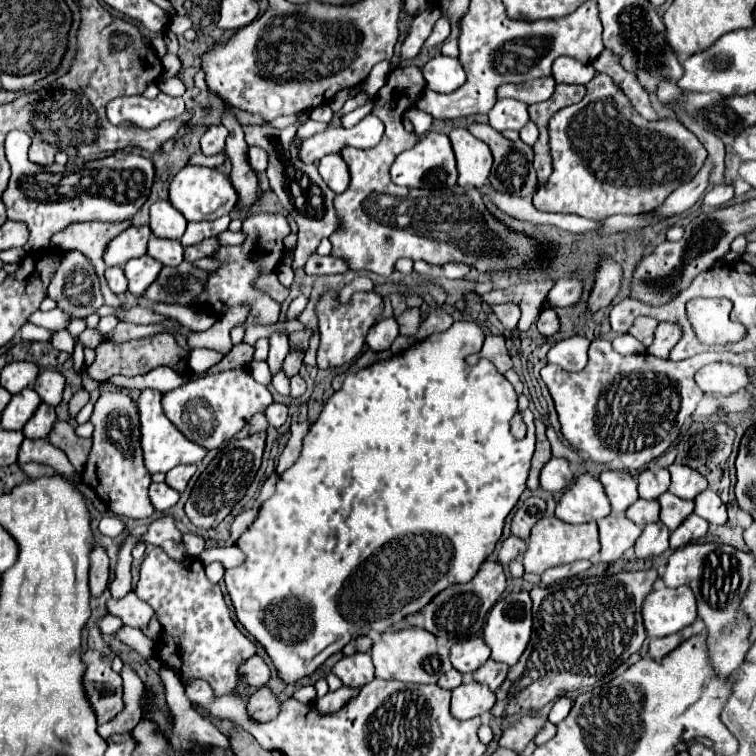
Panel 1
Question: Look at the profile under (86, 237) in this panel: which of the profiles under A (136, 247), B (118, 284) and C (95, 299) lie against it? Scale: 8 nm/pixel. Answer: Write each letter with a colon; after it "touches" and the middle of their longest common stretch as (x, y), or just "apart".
A: touches (109, 242)
B: touches (109, 285)
C: touches (94, 271)

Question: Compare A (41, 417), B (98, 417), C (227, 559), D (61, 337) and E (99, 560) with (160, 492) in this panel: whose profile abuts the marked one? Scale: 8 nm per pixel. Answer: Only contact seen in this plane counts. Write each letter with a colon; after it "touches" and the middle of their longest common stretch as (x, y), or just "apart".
A: apart
B: touches (149, 497)
C: apart
D: apart
E: apart

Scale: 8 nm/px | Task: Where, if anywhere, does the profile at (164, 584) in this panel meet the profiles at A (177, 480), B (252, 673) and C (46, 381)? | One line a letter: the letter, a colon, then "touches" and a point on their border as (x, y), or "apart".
A: apart
B: touches (242, 664)
C: apart

